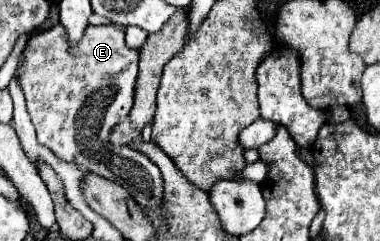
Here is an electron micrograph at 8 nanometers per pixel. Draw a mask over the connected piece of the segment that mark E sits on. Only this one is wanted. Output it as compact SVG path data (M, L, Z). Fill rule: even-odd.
M62 23L54 25L52 29L34 35L24 53L22 53L22 63L18 67L20 75L20 85L26 95L26 105L28 113L32 117L32 123L38 133L38 141L52 149L58 157L66 161L80 161L90 173L102 175L110 181L116 181L128 193L134 197L138 205L144 209L156 209L160 213L160 205L164 205L164 181L162 173L148 159L148 155L138 153L134 147L124 145L124 147L114 147L108 143L112 129L119 123L121 117L130 113L132 109L132 89L134 81L138 75L138 51L128 49L124 43L124 29L114 27L114 25L88 25L82 39L72 45L66 37L66 29Z

